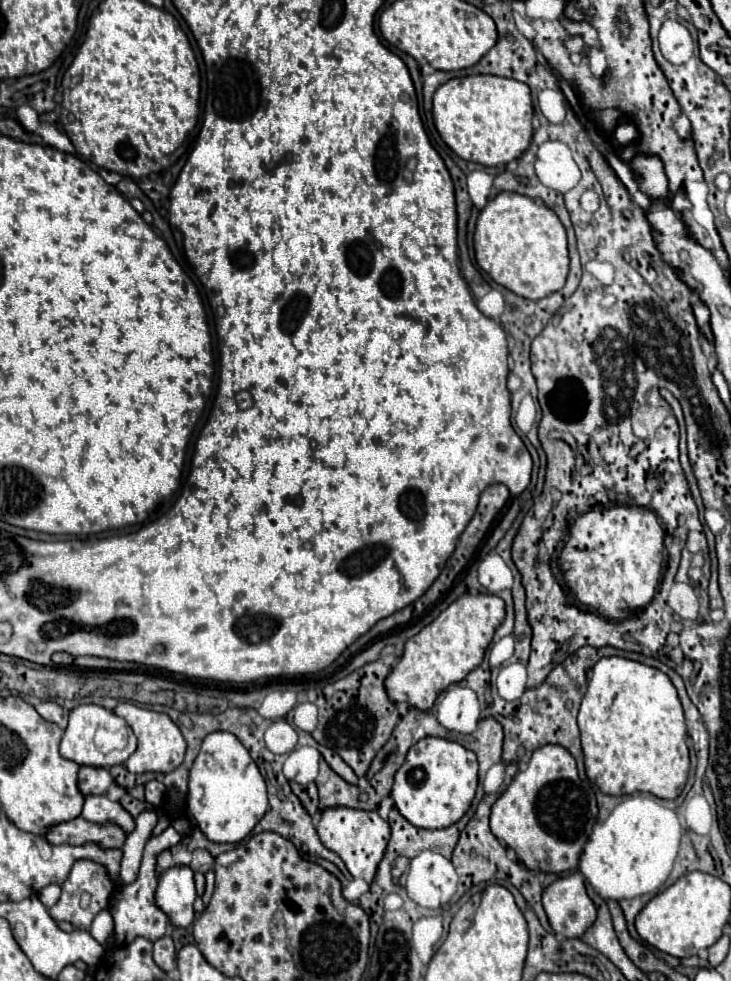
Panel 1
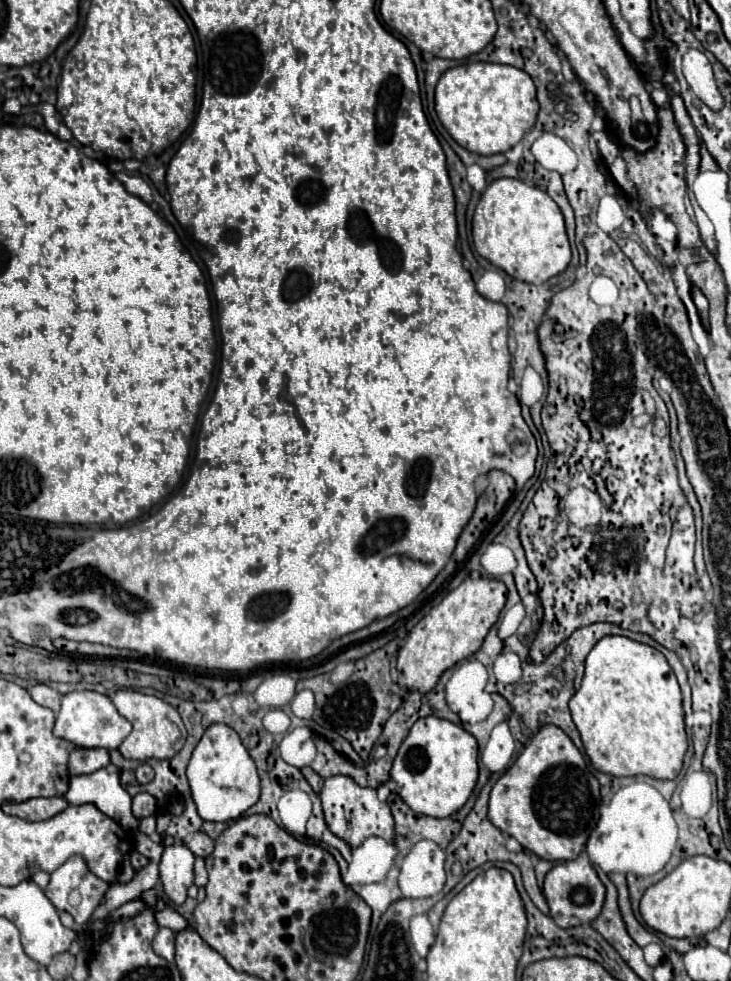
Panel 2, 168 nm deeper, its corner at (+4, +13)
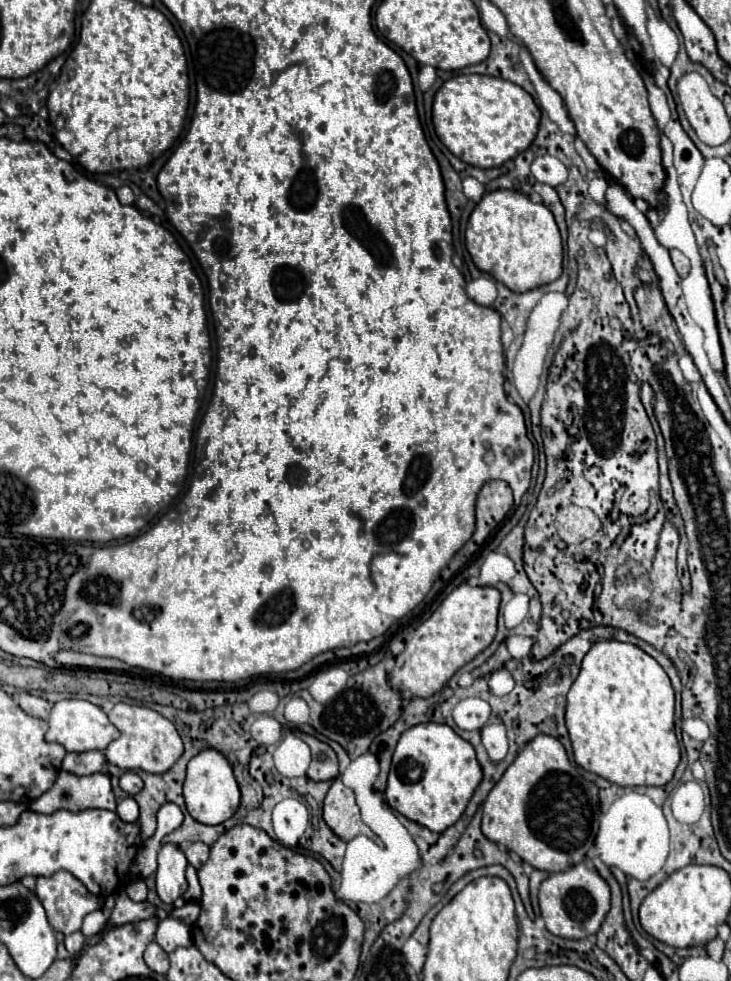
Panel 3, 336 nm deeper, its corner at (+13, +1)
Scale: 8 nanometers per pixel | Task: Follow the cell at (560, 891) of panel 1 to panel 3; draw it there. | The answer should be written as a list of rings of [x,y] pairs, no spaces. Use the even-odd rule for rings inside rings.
[[[577,863],[563,873],[549,875],[541,883],[539,907],[549,933],[563,939],[585,939],[599,931],[611,907],[611,889],[597,869],[589,869],[585,863]]]

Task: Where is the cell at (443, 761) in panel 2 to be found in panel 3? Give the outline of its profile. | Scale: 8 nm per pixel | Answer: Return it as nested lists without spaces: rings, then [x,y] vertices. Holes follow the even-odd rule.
[[[421,723],[407,729],[397,743],[385,797],[391,809],[431,831],[441,833],[463,815],[481,779],[483,769],[469,741],[461,739],[449,725]]]

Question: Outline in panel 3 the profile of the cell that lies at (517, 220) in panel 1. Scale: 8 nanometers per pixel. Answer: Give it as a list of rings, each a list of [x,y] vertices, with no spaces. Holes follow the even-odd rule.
[[[513,189],[491,191],[477,203],[467,223],[465,245],[477,269],[491,273],[497,281],[501,281],[505,287],[517,293],[525,293],[529,289],[547,285],[559,279],[563,272],[563,241],[553,213],[543,203],[533,203],[527,195]]]

